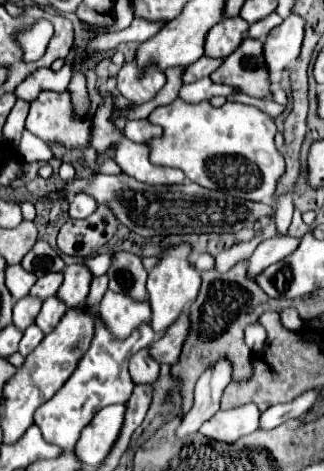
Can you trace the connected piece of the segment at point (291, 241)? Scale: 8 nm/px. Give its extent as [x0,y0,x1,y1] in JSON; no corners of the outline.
[247,236,299,280]

